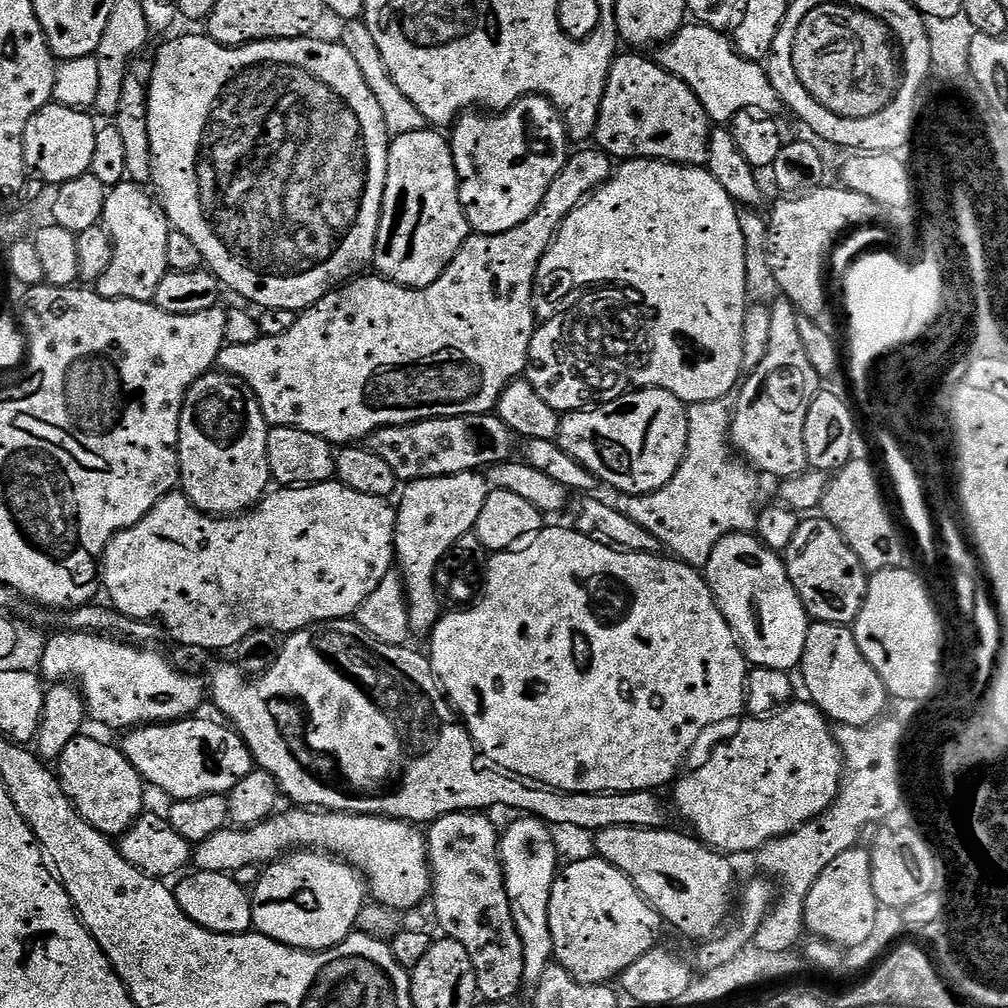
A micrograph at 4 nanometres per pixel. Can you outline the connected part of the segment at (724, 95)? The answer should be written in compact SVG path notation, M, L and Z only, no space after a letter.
M688 22L676 35L659 45L658 52L660 67L694 90L713 125L727 125L745 110L769 114L781 111L780 96L770 82L765 65L738 54L735 43L725 33L699 22Z

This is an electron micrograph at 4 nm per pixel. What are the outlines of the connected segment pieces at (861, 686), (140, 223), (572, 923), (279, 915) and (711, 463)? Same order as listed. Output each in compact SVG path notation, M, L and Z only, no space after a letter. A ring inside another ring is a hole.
M812 622L806 634L806 650L802 650L802 662L798 669L804 675L807 699L815 704L833 725L867 726L875 724L885 715L884 707L890 697L882 678L866 662L856 641L855 631L843 624Z
M131 182L113 184L108 188L104 203L103 225L108 229L114 258L100 280L95 281L94 291L111 300L155 301L158 282L170 271L166 262L166 238L170 231L168 217L151 191Z
M599 858L576 860L559 869L550 894L550 938L554 942L552 955L580 984L608 984L626 970L626 966L638 962L642 954L657 947L662 929L660 916L633 886L630 878L622 874L610 862Z
M293 850L269 863L261 871L260 881L251 889L250 895L252 928L255 931L291 948L303 948L305 952L324 952L353 935L359 911L366 903L366 884L361 873L343 859L323 850Z
M735 395L723 396L721 400L714 402L691 405L688 408L688 445L674 478L670 478L666 486L648 492L645 496L616 494L610 500L612 507L626 514L626 518L631 518L633 522L638 522L638 526L650 530L650 534L654 534L654 538L658 538L665 549L669 548L667 551L675 559L697 570L702 570L708 565L713 546L724 536L732 532L751 533L756 527L758 512L756 507L752 507L756 504L758 476L747 463L737 459L730 443L732 410L735 407Z

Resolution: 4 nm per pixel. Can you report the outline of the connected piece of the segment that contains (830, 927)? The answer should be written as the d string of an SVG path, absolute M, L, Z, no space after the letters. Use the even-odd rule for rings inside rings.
M857 846L846 850L846 854L838 854L838 858L834 858L834 862L830 862L826 870L822 870L818 882L814 882L814 886L808 891L808 896L804 899L804 926L817 940L827 940L841 950L854 949L870 938L877 907L872 885L872 853L867 847Z

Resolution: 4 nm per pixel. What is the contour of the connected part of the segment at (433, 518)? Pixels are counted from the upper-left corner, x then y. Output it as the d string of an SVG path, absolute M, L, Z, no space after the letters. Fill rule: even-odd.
M475 471L413 480L405 488L408 489L404 493L399 493L400 504L396 508L395 563L404 578L412 631L428 634L442 615L441 593L436 586L440 560L458 538L475 529L478 514L482 514L482 506L486 506L490 485L487 475Z

